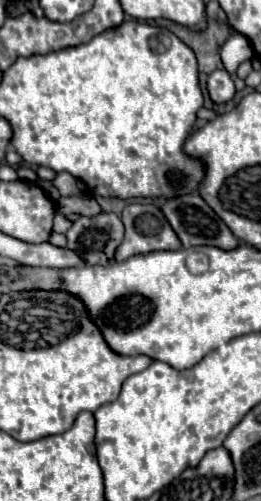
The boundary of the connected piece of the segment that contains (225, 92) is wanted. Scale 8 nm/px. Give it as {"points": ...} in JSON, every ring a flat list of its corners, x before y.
{"points":[[214,70,208,78,208,94,214,104,222,106,236,96,234,82,226,70]]}

